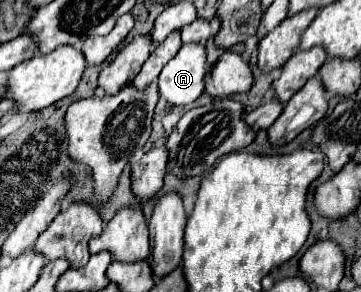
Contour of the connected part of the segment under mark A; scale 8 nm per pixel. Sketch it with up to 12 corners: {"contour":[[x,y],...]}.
{"contour":[[205,42],[185,44],[159,74],[171,106],[205,90]]}

